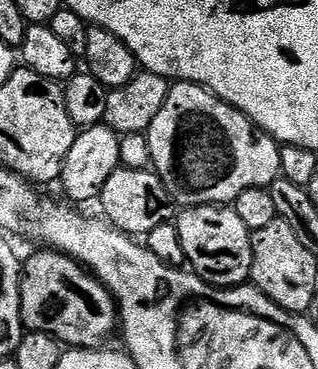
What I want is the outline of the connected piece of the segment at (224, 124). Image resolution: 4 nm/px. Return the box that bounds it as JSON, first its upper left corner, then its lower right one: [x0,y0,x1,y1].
[144,82,282,209]

